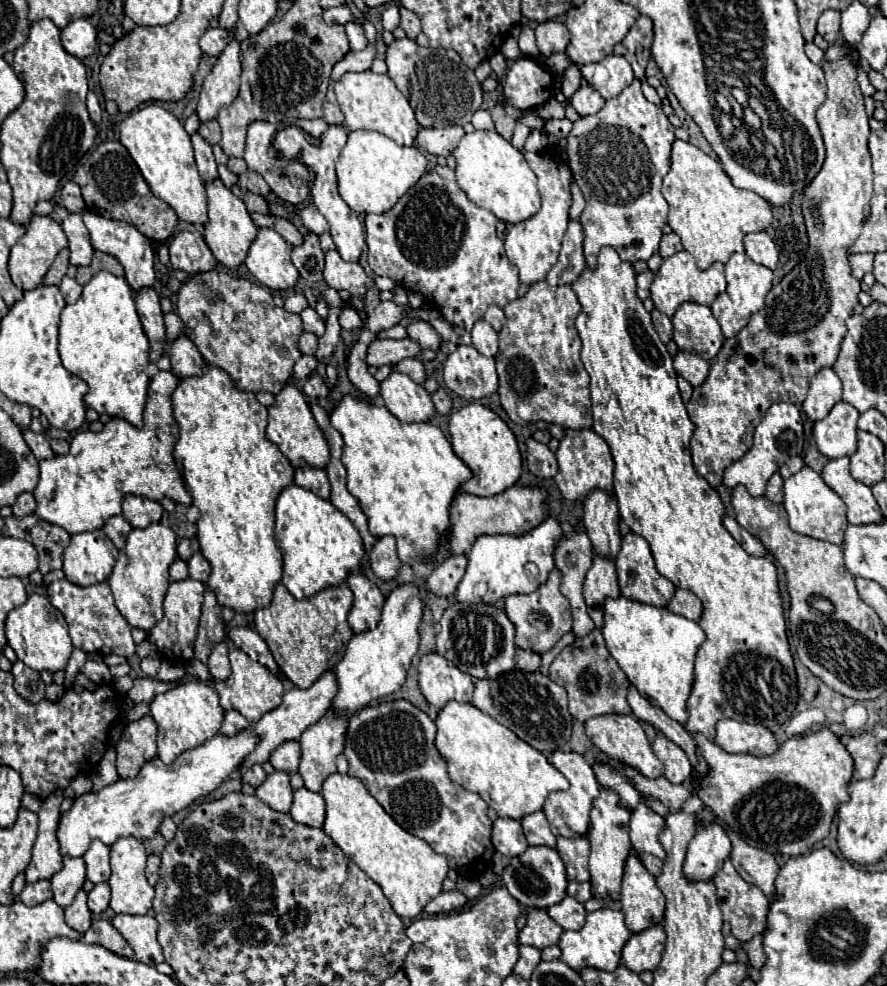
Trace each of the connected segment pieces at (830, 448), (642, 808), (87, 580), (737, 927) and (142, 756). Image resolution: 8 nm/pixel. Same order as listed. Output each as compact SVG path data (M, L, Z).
M837 402L829 416L813 426L819 452L827 458L853 456L857 450L857 418L859 412L851 404Z
M643 802L631 814L631 846L637 852L653 854L665 860L665 850L659 842L659 834L665 830L665 820Z
M103 530L71 536L71 544L63 554L65 578L77 586L105 582L115 566L119 550Z
M725 860L725 864L719 870L719 874L713 878L713 884L717 888L717 902L719 902L719 908L723 912L723 920L731 924L731 934L739 942L749 942L753 936L763 934L765 918L767 918L767 910L769 910L771 902L769 902L769 898L755 884L745 882L737 874L737 870L731 864L731 860Z
M145 714L129 722L117 742L117 772L121 778L133 778L141 766L157 756L157 724Z

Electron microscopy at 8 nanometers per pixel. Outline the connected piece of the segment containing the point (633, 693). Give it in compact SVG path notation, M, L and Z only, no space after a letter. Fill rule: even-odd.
M629 684L627 702L633 716L653 724L655 730L675 742L687 754L693 768L697 766L697 750L701 752L707 762L707 774L693 778L699 784L699 798L749 846L771 854L801 856L829 834L837 806L849 800L847 786L853 776L853 760L839 738L827 728L809 736L789 738L773 754L759 758L751 754L729 754L705 736L691 734L683 724L641 696L633 684Z

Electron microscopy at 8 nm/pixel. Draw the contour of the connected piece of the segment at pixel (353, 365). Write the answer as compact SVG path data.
M361 328L361 334L359 334L359 340L355 342L355 346L351 348L349 352L349 380L351 384L363 392L365 396L369 398L377 398L379 396L379 382L369 374L367 370L367 364L365 364L365 350L369 346L369 342L375 340L375 334Z

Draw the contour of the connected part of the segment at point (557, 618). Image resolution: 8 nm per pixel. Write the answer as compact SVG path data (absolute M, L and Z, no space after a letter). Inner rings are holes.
M555 568L549 572L549 578L545 584L541 584L531 594L513 594L505 598L505 612L509 620L515 624L515 644L523 650L531 650L537 654L543 654L551 650L559 638L571 630L571 610L569 600L559 592L561 572Z

